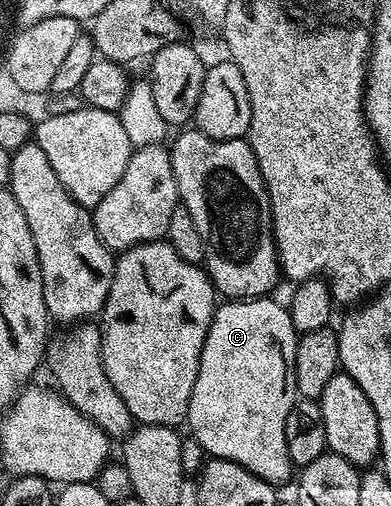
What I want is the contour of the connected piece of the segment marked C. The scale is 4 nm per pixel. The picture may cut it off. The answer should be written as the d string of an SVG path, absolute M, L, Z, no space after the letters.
M272 297L225 300L213 314L213 323L207 332L203 352L199 360L199 372L189 401L189 417L192 437L209 458L231 460L247 472L267 480L278 488L292 479L295 467L287 452L285 421L299 395L295 384L295 348L299 337L288 309Z

